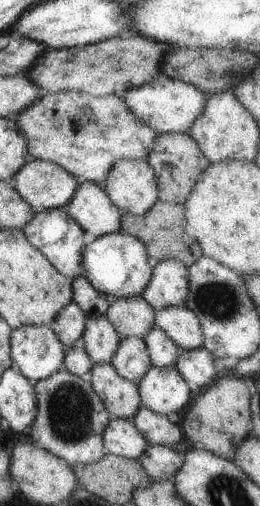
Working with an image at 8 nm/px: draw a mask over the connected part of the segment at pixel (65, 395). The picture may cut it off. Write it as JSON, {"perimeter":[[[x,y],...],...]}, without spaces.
{"perimeter":[[[59,370],[35,382],[34,389],[37,416],[26,432],[29,441],[65,460],[71,467],[101,460],[106,454],[102,434],[109,424],[110,414],[89,379]]]}

